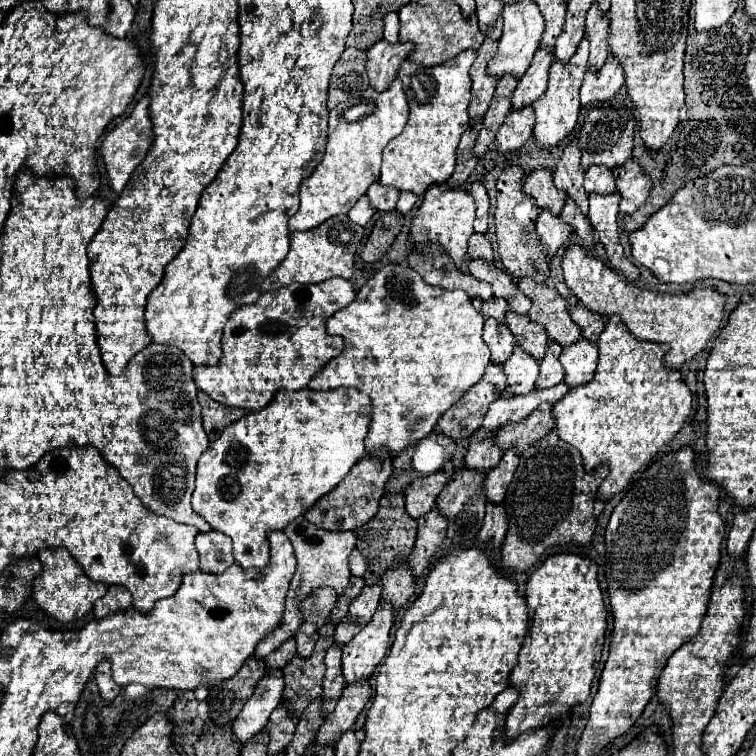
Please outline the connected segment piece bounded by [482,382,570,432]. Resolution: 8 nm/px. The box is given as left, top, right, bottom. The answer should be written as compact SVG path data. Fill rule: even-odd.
M560 382L548 390L532 390L528 394L518 394L518 396L500 396L496 402L492 402L482 428L488 432L498 432L506 422L524 420L542 402L556 404L568 390L570 388L566 386L566 382Z

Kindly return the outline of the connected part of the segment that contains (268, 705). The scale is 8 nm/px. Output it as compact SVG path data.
M278 668L268 670L266 676L260 682L256 682L256 690L252 698L248 698L248 702L244 704L232 726L234 736L242 744L252 736L256 736L260 730L264 730L268 716L282 702L282 690L284 690L284 678L282 678L282 670Z

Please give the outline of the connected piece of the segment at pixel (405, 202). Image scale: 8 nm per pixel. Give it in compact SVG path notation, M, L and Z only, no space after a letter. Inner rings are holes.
M402 192L402 194L400 194L400 200L398 200L398 204L396 204L396 210L398 210L400 214L406 214L406 212L410 212L410 210L414 208L416 200L418 200L416 194L412 194L412 192Z

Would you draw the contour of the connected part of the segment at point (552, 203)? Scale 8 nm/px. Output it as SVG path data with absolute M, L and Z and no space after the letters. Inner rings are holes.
M550 168L532 170L524 180L524 192L528 196L532 196L540 208L552 210L552 214L558 214L564 206L564 200L566 200L564 190L554 186Z

